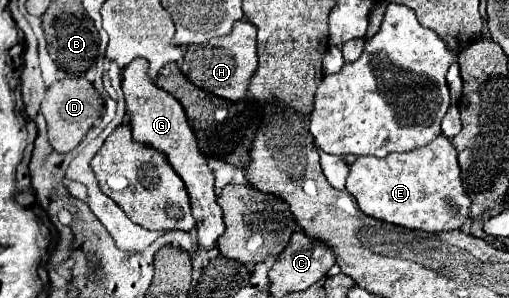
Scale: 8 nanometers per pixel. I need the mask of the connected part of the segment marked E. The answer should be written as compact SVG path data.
M443 134L419 150L403 154L395 152L385 158L359 156L351 164L347 190L355 196L365 214L409 230L439 234L447 230L461 230L461 226L469 220L471 198L461 182L457 152L451 140Z

